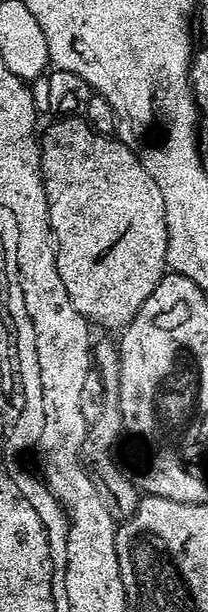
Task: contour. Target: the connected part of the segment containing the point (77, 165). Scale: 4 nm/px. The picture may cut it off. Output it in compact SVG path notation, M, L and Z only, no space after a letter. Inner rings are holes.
M57 118L54 124L42 131L39 136L39 151L41 153L41 179L45 182L45 197L49 207L49 230L57 253L57 269L59 278L63 278L63 286L67 290L69 304L75 307L78 317L105 328L122 329L133 320L135 314L151 298L151 290L159 286L159 282L167 275L165 255L167 254L168 236L167 222L164 221L163 195L159 186L144 170L137 154L125 144L121 138L112 135L101 135L88 122L81 118Z

